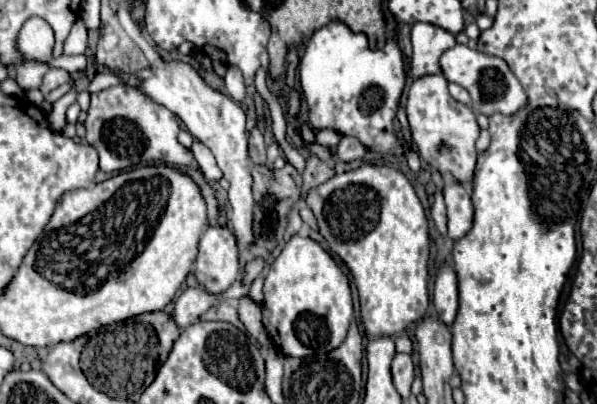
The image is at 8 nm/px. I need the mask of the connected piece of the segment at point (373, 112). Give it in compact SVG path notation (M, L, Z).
M335 20L309 38L299 64L299 76L309 108L309 124L315 130L335 130L343 136L355 136L371 152L405 154L405 146L393 130L397 102L407 82L399 48L391 52L371 50L365 44L363 32L353 32L347 24Z

